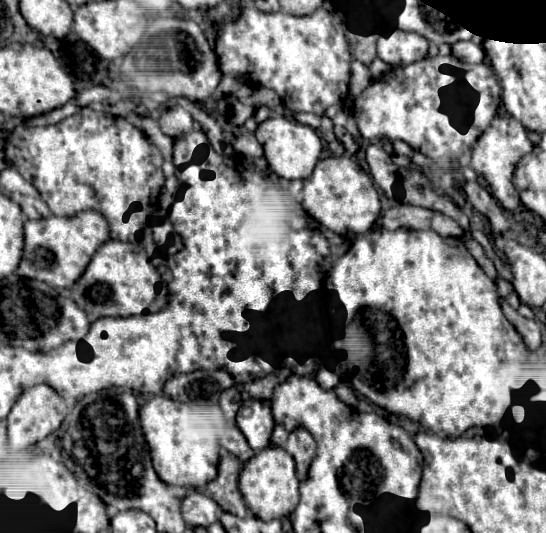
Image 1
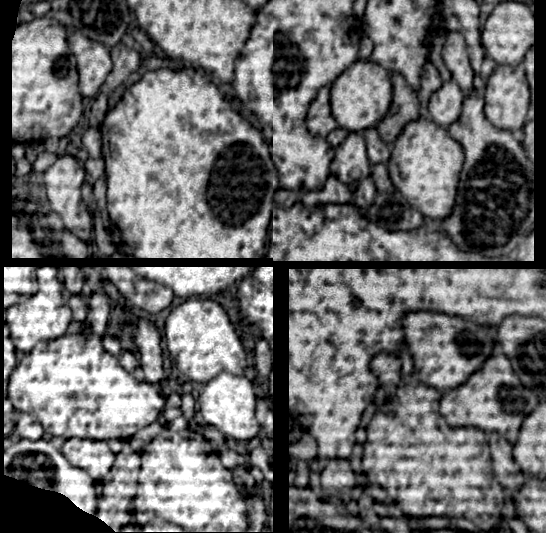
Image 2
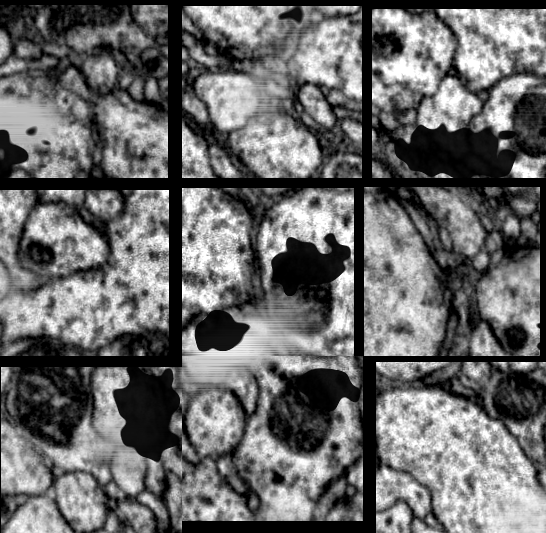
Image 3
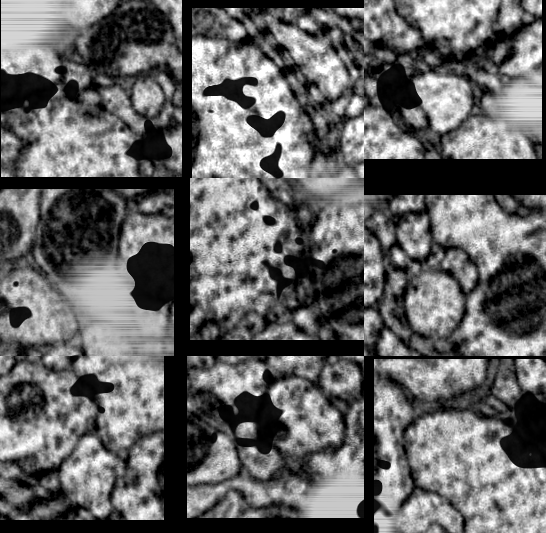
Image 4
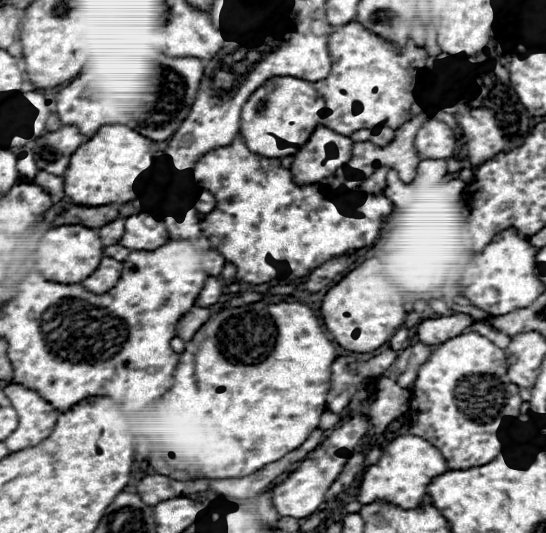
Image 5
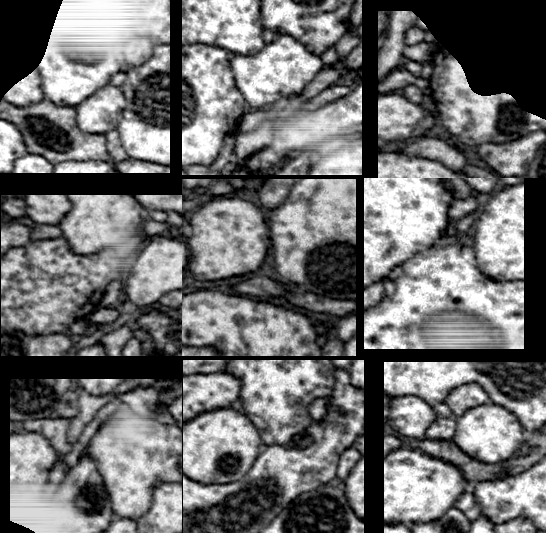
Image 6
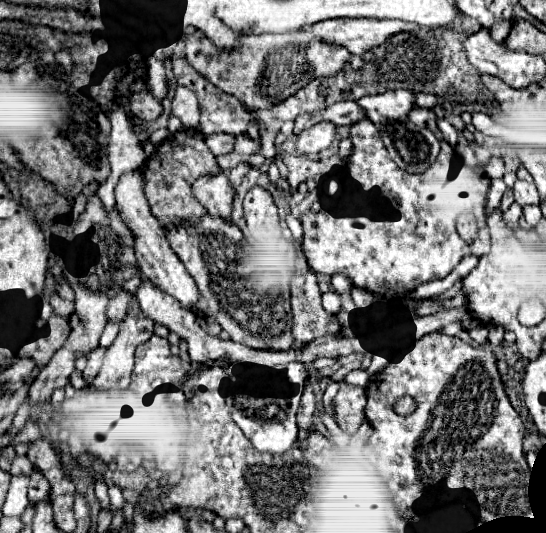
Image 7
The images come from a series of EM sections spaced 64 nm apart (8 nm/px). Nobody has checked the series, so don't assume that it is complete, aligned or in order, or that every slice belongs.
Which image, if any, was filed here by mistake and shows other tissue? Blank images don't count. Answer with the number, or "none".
7

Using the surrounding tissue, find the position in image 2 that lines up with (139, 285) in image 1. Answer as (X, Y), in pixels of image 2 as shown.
(435, 340)

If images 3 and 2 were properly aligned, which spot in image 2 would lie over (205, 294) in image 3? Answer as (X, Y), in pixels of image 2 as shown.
(301, 231)

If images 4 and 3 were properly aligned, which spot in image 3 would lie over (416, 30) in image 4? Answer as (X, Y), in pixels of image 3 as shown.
(206, 28)

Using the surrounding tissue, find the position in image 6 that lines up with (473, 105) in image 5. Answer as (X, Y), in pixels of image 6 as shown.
(48, 388)

